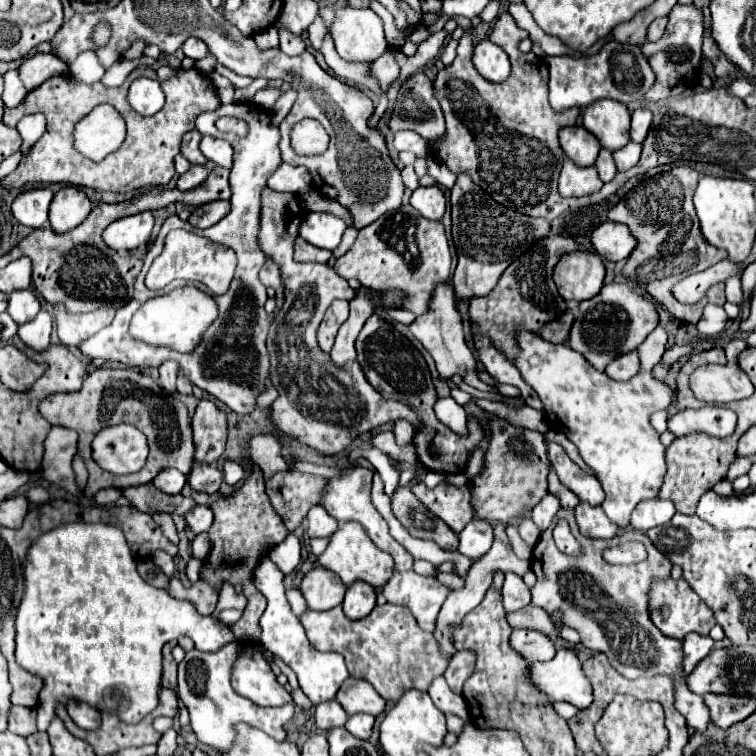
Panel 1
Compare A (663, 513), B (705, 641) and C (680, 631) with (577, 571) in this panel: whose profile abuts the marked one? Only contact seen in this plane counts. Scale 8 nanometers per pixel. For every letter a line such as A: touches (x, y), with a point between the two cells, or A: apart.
A: touches (637, 530)
B: touches (682, 659)
C: touches (651, 617)

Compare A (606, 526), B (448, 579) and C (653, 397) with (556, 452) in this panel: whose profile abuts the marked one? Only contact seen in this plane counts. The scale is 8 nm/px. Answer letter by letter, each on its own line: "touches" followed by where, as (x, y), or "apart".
A: touches (590, 504)
B: apart
C: touches (601, 488)

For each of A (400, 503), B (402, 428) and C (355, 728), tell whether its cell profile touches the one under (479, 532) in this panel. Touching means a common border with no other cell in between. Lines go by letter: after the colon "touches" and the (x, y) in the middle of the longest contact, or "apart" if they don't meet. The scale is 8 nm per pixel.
A: touches (458, 542)
B: apart
C: apart

